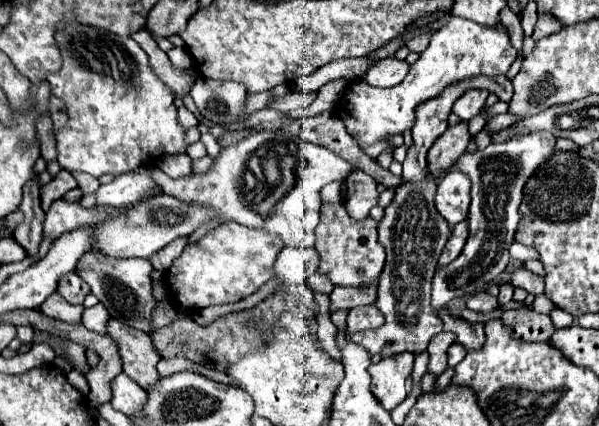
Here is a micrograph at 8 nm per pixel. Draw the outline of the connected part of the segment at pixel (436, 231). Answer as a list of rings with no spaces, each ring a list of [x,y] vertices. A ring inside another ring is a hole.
[[[474,77],[448,85],[438,97],[428,99],[414,109],[416,111],[416,123],[412,127],[414,143],[404,159],[404,177],[410,183],[396,189],[396,197],[386,207],[386,213],[378,227],[380,243],[386,247],[386,265],[380,275],[380,287],[374,305],[382,311],[386,323],[376,331],[364,331],[346,337],[348,341],[362,345],[370,355],[378,353],[382,357],[390,357],[404,351],[412,351],[414,355],[418,355],[426,351],[430,339],[442,331],[452,331],[456,335],[456,343],[460,343],[468,351],[476,351],[484,345],[486,335],[482,325],[450,317],[446,307],[444,311],[438,311],[434,315],[430,307],[430,271],[418,271],[418,265],[430,265],[430,263],[418,263],[418,255],[430,255],[434,253],[434,249],[444,249],[452,233],[446,219],[440,217],[434,207],[436,181],[430,177],[426,169],[426,153],[432,147],[432,143],[444,133],[444,129],[448,129],[448,115],[452,111],[452,105],[468,89],[474,89]]]

